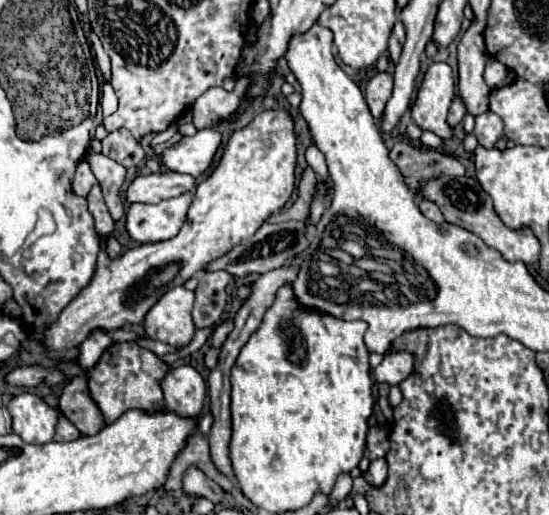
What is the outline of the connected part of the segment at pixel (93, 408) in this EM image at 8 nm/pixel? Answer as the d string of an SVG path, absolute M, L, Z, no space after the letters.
M77 376L65 384L59 406L83 436L93 436L105 426L103 414L91 400L91 394L87 392L87 380L83 376Z

